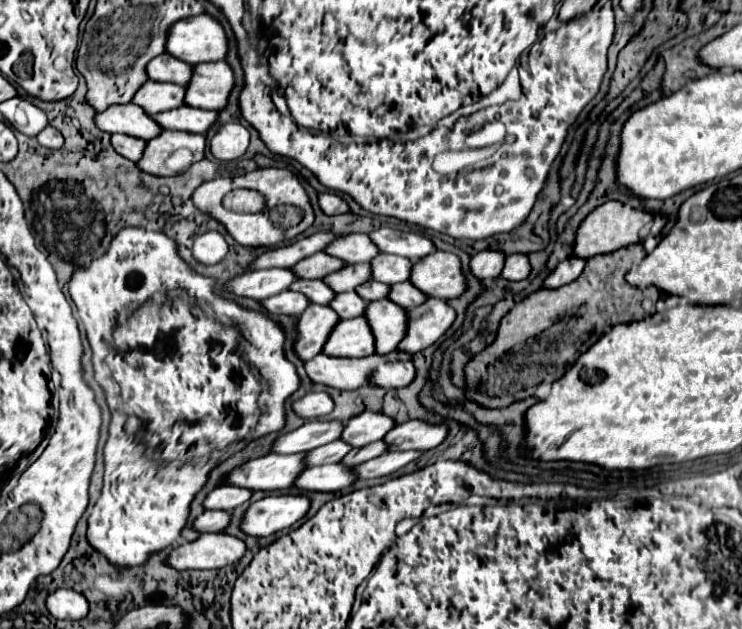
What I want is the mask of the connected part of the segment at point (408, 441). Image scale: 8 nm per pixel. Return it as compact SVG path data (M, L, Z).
M409 420L405 424L399 424L395 428L391 428L383 442L387 444L389 452L403 452L403 450L431 450L435 446L439 446L443 442L443 438L447 436L447 428L445 424L433 426L427 424L423 420Z

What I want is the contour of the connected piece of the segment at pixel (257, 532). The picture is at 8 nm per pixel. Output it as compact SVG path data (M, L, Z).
M275 494L263 500L253 502L239 524L241 532L253 538L265 538L277 534L297 520L301 520L309 510L307 496L289 496L289 494Z

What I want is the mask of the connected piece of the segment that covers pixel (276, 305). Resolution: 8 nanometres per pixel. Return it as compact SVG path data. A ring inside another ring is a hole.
M283 290L281 294L275 294L267 300L261 300L261 306L267 310L267 314L285 314L285 316L299 316L307 306L309 300L301 292L287 292Z

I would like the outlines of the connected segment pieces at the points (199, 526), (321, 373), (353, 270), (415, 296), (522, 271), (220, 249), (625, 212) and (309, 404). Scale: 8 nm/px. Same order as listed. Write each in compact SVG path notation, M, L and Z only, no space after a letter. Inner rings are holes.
M223 510L203 512L199 518L195 518L193 530L197 530L199 534L205 534L205 532L221 532L229 524L229 518L231 518L231 514L229 512L223 512Z
M391 352L387 356L367 356L367 358L331 358L319 354L305 362L305 372L313 384L323 384L339 390L355 390L367 384L371 368L379 366L383 360L411 360L405 352Z
M347 264L337 272L331 272L323 278L323 282L333 290L333 292L349 292L355 290L359 284L367 282L369 276L369 264Z
M411 282L393 284L387 298L401 308L413 308L415 304L423 304L423 300L427 300L427 296L423 296L423 292L419 292L417 288L411 288Z
M511 254L511 256L507 256L499 276L505 280L523 280L529 276L529 272L531 272L531 266L529 266L527 256L525 254Z
M207 232L207 234L195 238L193 258L205 266L211 266L211 264L221 262L225 258L227 250L229 250L229 246L219 232Z
M605 202L601 206L597 206L577 228L575 232L575 246L571 256L575 258L591 258L591 256L599 256L599 254L611 254L619 248L625 248L629 244L641 244L645 242L649 236L659 236L661 228L665 226L665 218L663 216L651 216L647 212L639 212L633 210L621 202Z
M311 392L295 400L291 408L299 418L311 420L311 418L327 416L333 410L333 404L331 404L331 396L325 396L325 392Z

